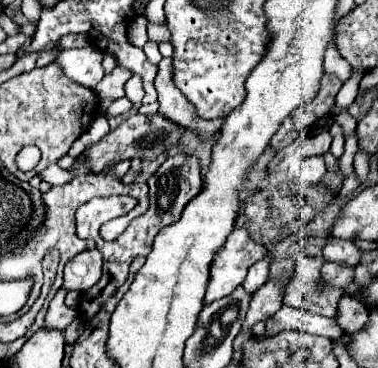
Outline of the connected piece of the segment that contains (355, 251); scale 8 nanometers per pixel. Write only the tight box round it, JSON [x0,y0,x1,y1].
[323,242,361,268]

